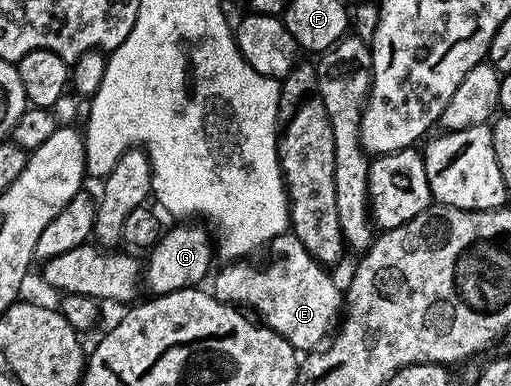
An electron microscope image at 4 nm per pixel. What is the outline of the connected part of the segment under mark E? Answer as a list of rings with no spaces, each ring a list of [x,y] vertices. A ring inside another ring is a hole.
[[[290,232],[279,234],[273,241],[267,243],[265,253],[267,253],[267,259],[264,262],[231,260],[223,264],[220,270],[218,267],[213,274],[215,298],[222,302],[230,302],[233,306],[246,308],[248,311],[256,310],[260,314],[256,315],[261,319],[263,325],[280,334],[285,340],[289,340],[289,344],[297,352],[311,352],[322,347],[328,341],[332,331],[336,329],[337,319],[340,317],[341,307],[345,302],[341,286],[338,286],[327,275],[330,273],[319,265],[319,261],[313,256],[309,256],[309,252],[301,244],[301,240],[297,240],[295,234]]]

